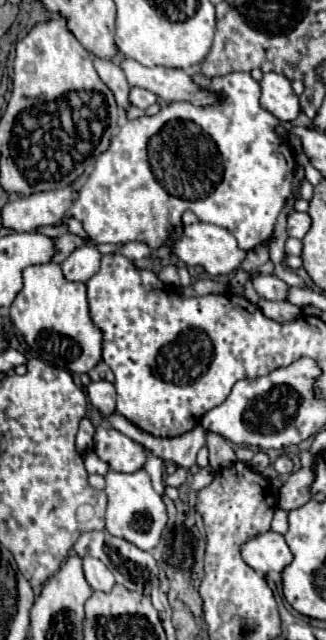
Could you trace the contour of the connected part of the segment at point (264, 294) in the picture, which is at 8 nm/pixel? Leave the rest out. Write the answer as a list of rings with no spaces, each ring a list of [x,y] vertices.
[[[259,275],[253,279],[253,287],[261,299],[269,301],[285,301],[289,287],[277,275]]]

